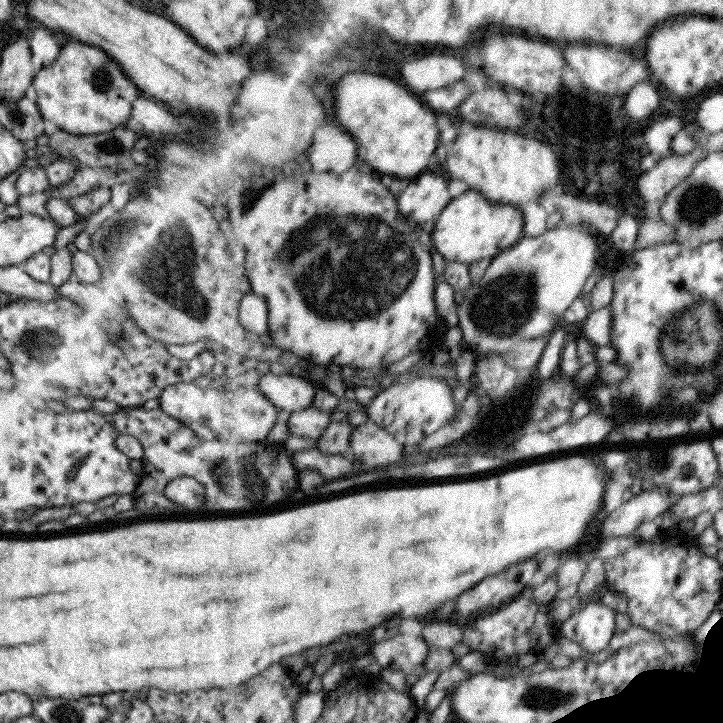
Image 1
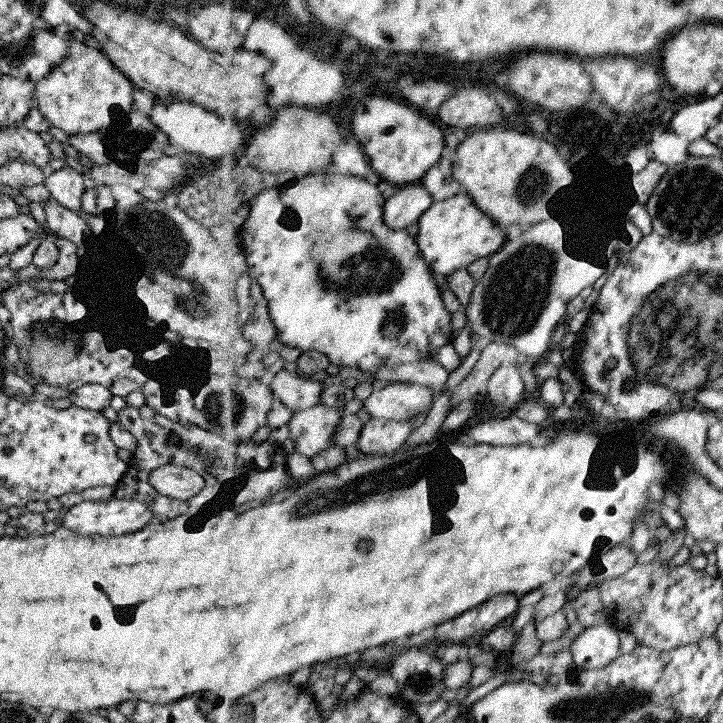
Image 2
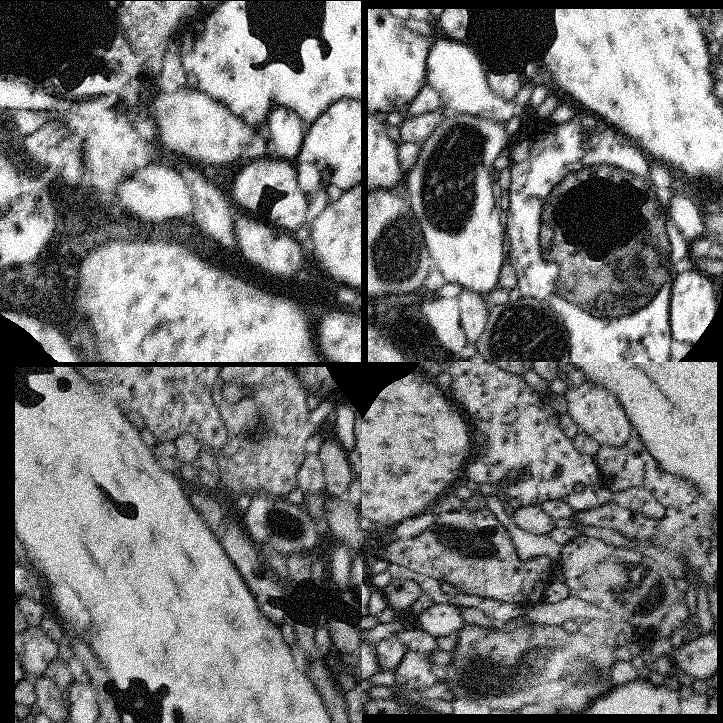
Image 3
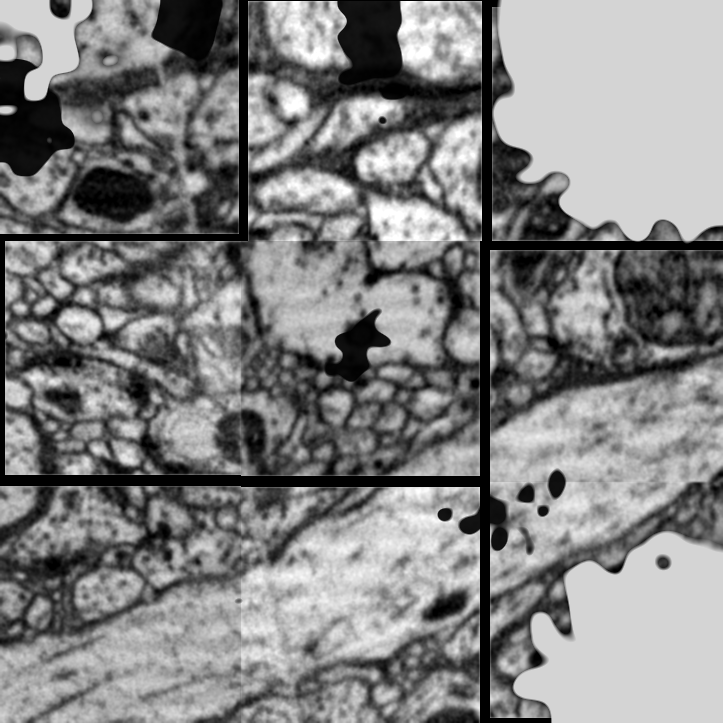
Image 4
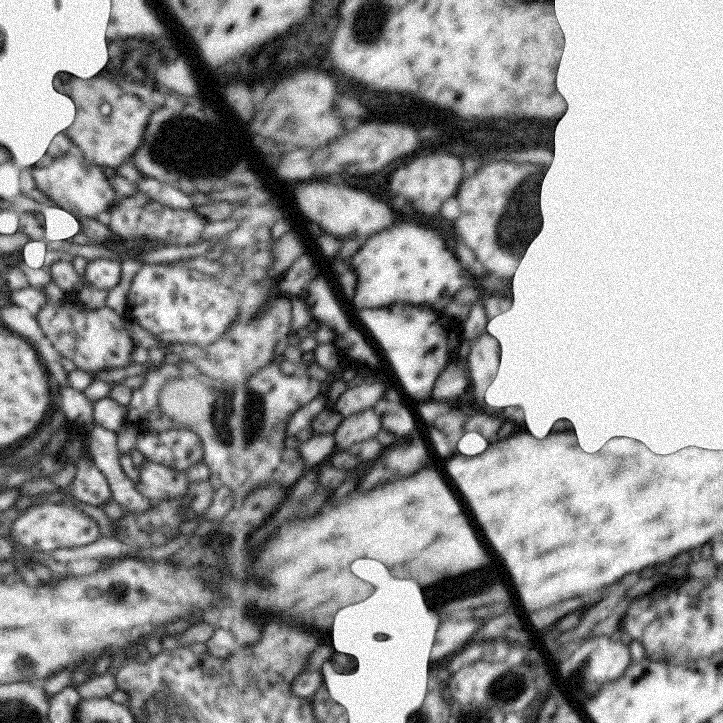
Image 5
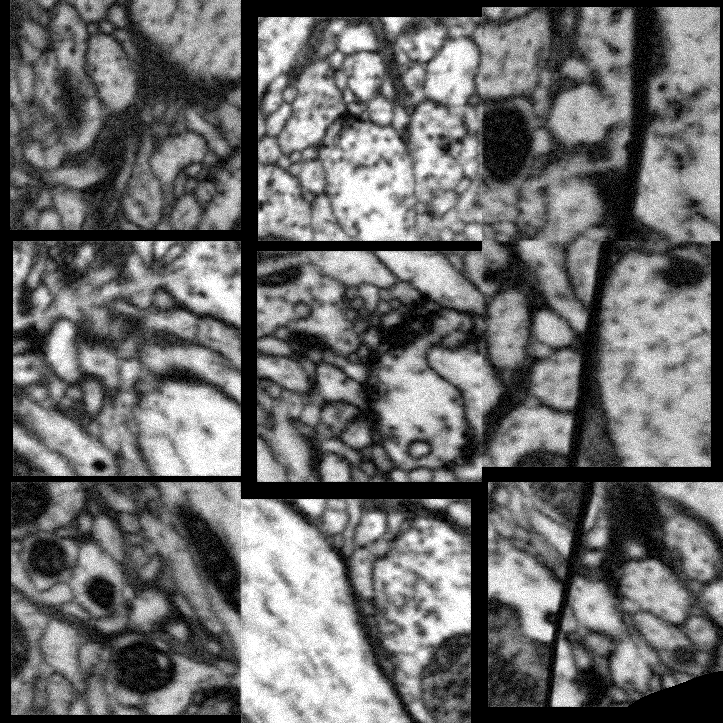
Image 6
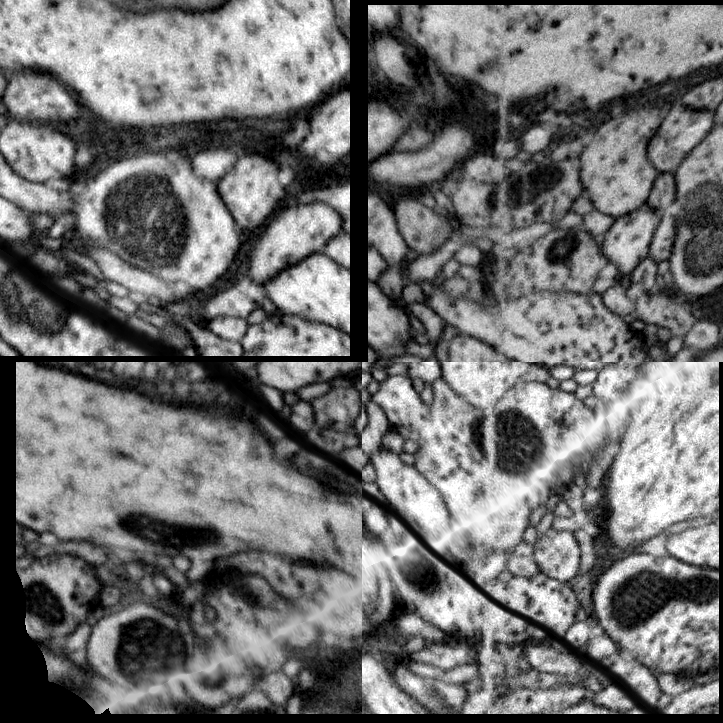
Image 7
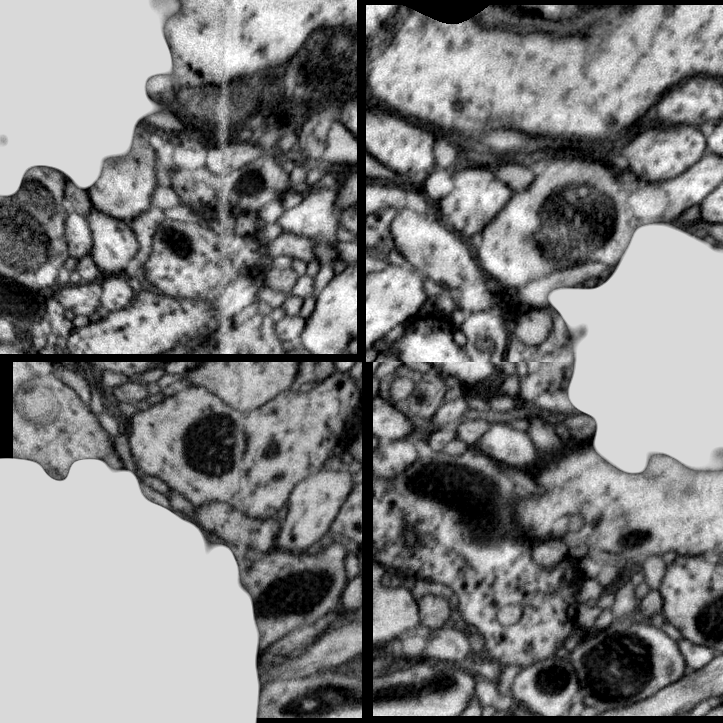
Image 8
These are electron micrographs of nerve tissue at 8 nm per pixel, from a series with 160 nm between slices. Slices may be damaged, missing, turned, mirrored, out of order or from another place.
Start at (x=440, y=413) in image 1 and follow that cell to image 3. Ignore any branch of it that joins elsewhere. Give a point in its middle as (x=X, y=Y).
(x=50, y=700)

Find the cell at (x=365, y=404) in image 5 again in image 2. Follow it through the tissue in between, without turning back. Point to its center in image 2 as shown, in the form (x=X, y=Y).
(x=298, y=394)

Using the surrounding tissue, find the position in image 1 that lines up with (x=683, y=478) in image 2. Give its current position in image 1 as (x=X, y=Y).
(x=686, y=452)

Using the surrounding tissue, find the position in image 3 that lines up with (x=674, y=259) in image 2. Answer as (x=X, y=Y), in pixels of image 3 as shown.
(x=546, y=284)

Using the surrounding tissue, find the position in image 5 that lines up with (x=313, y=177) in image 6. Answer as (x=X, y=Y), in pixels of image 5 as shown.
(x=159, y=364)

